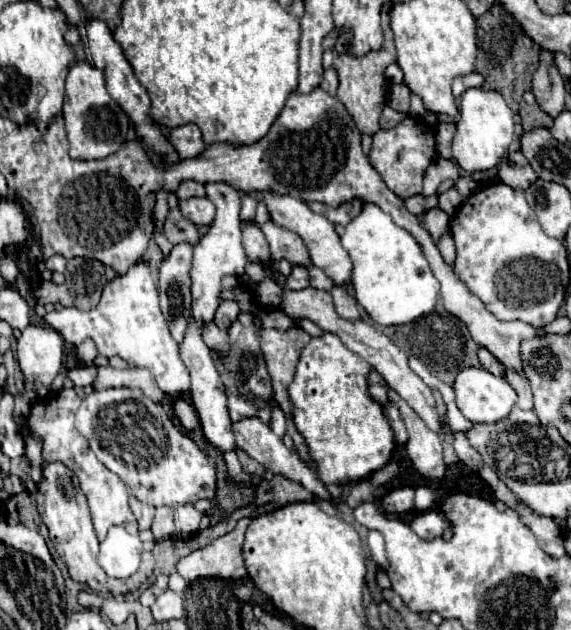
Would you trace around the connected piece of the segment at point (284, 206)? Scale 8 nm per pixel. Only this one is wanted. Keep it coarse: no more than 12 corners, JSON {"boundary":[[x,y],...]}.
{"boundary":[[266,192],[272,222],[296,230],[314,266],[338,286],[352,258],[334,224],[302,200]]}

